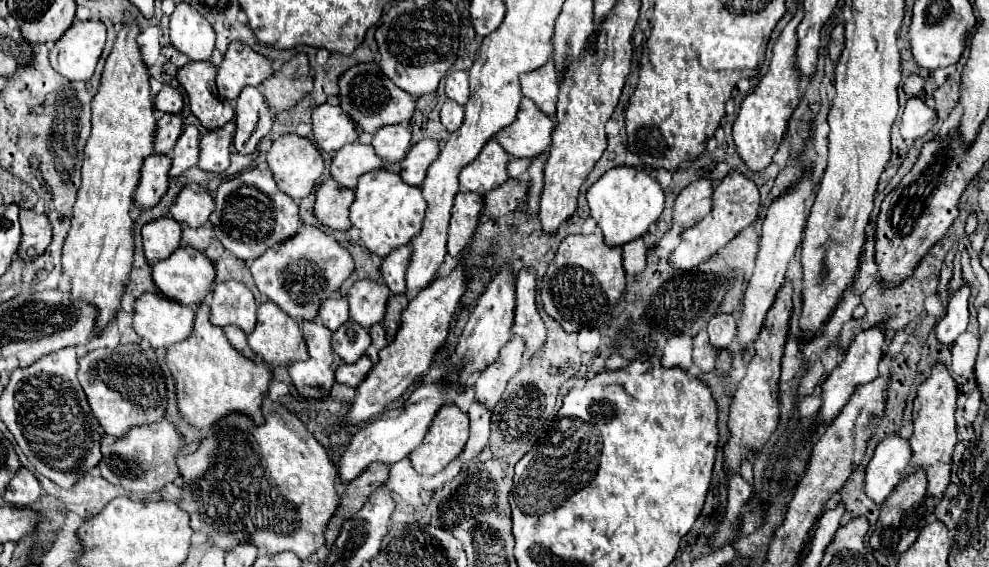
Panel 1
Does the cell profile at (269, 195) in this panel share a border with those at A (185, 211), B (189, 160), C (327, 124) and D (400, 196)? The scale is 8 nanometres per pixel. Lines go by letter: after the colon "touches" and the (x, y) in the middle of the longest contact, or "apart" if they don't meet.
A: touches (214, 206)
B: apart
C: apart
D: apart

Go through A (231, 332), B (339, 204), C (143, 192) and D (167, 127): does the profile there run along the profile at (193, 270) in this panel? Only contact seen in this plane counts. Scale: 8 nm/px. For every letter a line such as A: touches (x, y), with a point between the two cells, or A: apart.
A: apart
B: apart
C: apart
D: apart

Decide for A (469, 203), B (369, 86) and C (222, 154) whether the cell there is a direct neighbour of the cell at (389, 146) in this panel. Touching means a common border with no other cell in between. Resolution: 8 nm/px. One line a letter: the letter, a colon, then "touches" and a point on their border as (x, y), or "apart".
A: apart
B: touches (392, 124)
C: apart

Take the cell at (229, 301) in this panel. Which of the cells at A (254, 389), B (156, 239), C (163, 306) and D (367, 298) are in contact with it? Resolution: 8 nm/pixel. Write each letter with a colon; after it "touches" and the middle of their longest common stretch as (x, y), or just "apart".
A: touches (210, 320)
B: apart
C: apart
D: apart

